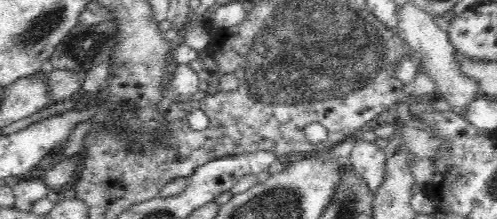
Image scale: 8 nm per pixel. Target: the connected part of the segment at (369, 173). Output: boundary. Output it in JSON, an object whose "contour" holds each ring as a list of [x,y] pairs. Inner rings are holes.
{"contour":[[[357,139],[352,152],[350,161],[353,169],[363,176],[363,183],[369,186],[374,193],[383,183],[386,174],[385,152],[379,149],[375,144],[371,144],[362,139]]]}

